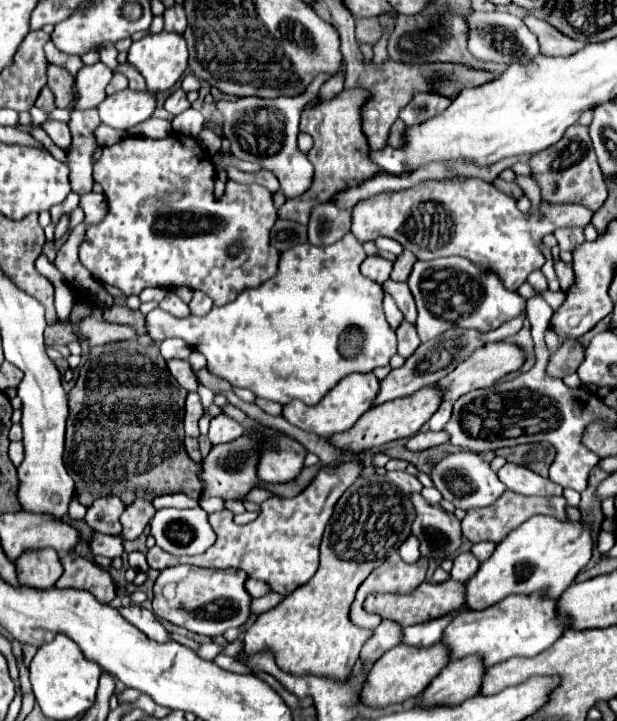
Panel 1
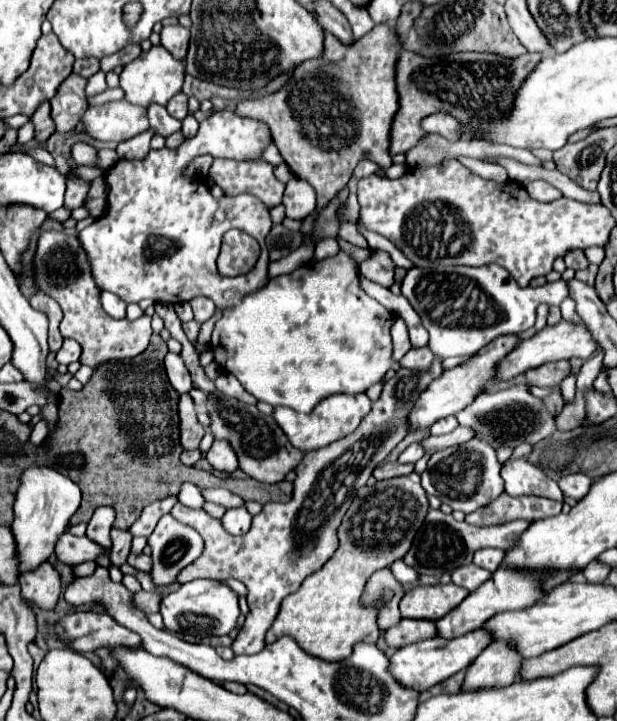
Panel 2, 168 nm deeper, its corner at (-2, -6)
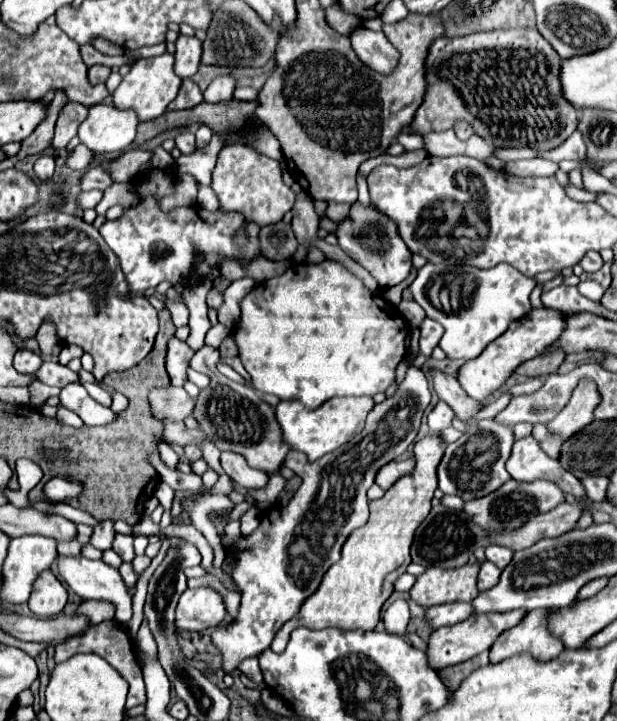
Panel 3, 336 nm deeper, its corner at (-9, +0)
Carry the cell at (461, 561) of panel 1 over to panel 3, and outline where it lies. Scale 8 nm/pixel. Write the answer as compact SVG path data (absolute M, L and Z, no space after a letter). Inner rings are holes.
M482 561L480 563L480 571L478 571L478 591L486 591L490 587L494 587L500 579L500 569L494 567L494 563Z

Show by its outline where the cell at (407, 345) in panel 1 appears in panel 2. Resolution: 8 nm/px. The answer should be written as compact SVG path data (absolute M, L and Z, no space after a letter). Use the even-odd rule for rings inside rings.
M425 347L425 349L411 349L411 351L401 359L401 365L403 365L405 369L413 369L413 371L423 373L423 371L429 371L429 369L431 369L433 359L435 359L435 355L431 353L429 347Z

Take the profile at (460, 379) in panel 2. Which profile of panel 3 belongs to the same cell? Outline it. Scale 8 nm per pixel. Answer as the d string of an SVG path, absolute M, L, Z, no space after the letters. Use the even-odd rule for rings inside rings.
M548 307L532 309L528 315L524 315L516 323L512 323L504 335L494 339L476 359L466 361L458 369L456 379L458 379L460 387L464 387L468 397L472 397L480 403L488 401L492 397L492 393L506 383L506 379L514 373L514 369L520 363L540 355L548 345L552 345L558 339L562 329L564 329L564 315L562 313L558 313L554 309L548 309Z

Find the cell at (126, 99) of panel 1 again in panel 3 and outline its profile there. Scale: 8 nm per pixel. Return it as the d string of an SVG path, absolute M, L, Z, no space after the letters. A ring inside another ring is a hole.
M98 103L88 109L78 137L94 153L120 153L134 141L138 123L136 111L120 111L112 103Z

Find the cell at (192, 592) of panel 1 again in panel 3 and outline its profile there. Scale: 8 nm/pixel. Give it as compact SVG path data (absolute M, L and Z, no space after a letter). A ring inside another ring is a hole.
M214 587L186 589L176 605L176 627L182 631L204 631L220 627L226 619L224 597Z

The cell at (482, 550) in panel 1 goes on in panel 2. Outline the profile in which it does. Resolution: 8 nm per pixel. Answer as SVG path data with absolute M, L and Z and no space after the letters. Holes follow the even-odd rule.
M481 549L475 553L473 563L493 573L499 567L499 563L503 561L503 557L505 557L505 553L501 553L501 549Z

